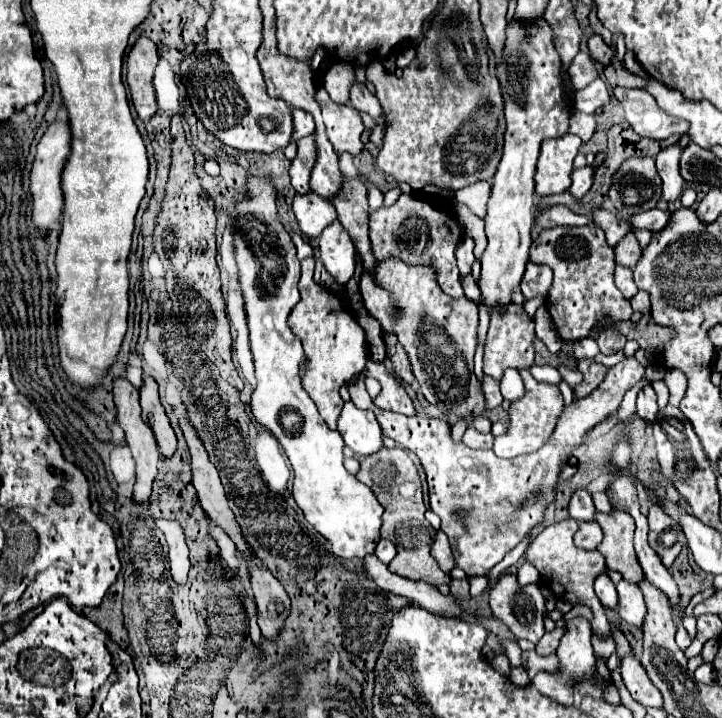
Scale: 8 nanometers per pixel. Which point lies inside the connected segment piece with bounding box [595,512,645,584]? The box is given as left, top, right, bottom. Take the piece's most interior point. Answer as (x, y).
(617, 546)

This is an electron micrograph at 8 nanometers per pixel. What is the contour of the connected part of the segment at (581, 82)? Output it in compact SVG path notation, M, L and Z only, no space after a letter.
M579 52L569 64L569 78L575 90L583 90L597 78L597 70L587 52Z

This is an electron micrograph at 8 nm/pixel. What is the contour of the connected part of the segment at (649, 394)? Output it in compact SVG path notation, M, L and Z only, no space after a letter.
M647 386L637 396L637 416L641 416L647 422L653 422L657 418L657 412L659 412L659 408L657 408L655 390L651 386Z

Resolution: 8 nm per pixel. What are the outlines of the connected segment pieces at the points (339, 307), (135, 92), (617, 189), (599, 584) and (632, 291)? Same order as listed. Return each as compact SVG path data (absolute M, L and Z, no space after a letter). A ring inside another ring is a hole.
M305 258L301 262L301 280L299 292L301 300L289 314L289 328L301 340L305 350L305 364L301 364L303 388L313 398L319 408L319 414L327 422L331 430L337 428L337 416L341 414L343 400L339 396L339 388L347 384L355 374L365 370L367 362L367 342L365 330L359 326L353 312L349 312L347 302L331 290L325 290L321 284L313 280L315 258Z
M141 36L127 56L127 84L135 110L143 122L157 112L157 98L153 88L153 72L157 66L157 46L153 40Z
M629 158L613 174L613 184L609 186L609 200L613 202L619 216L633 216L651 210L661 198L661 178L655 168L655 158Z
M601 574L595 580L595 592L597 592L597 596L605 608L617 606L617 590L615 590L615 584L609 580L607 574Z
M615 264L615 286L623 292L627 300L631 300L637 294L637 286L633 282L633 268L625 268L621 264Z

